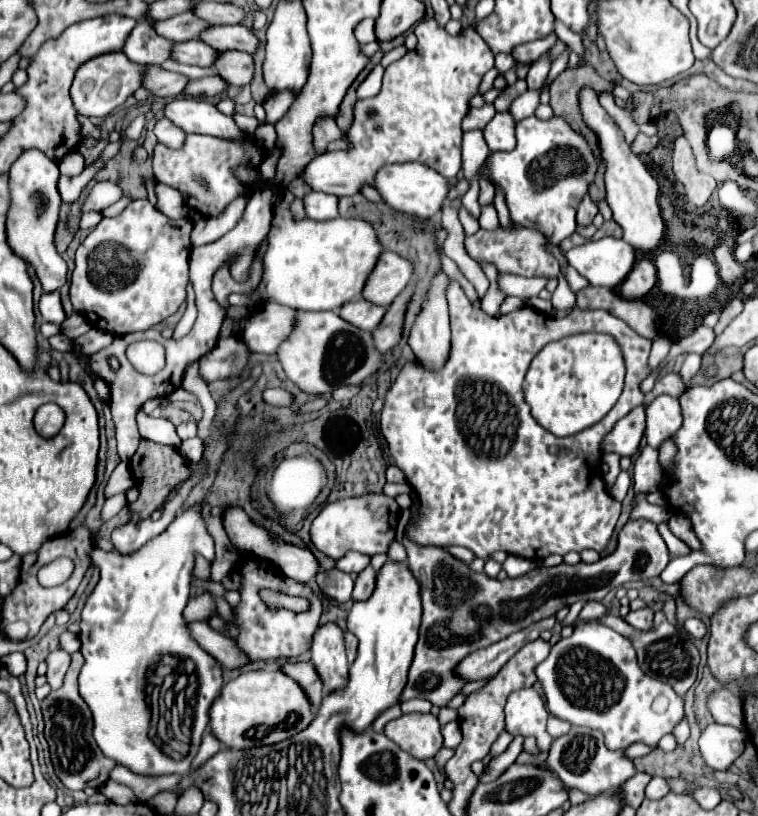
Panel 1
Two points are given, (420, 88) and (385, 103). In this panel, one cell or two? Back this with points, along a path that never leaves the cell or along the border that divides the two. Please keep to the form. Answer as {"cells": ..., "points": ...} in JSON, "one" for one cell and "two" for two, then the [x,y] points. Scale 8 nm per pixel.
{"cells":"one","points":[[402,103]]}

